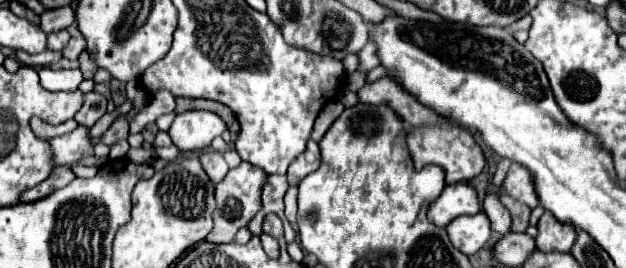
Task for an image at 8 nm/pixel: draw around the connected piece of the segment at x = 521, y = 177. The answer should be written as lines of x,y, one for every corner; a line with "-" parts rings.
511,163
511,169
507,173
507,179
505,179
503,187
513,199
517,199
517,201
529,205
531,209
535,209
539,205
539,197
535,193
535,181
531,177
533,175
527,173
527,169
523,165

